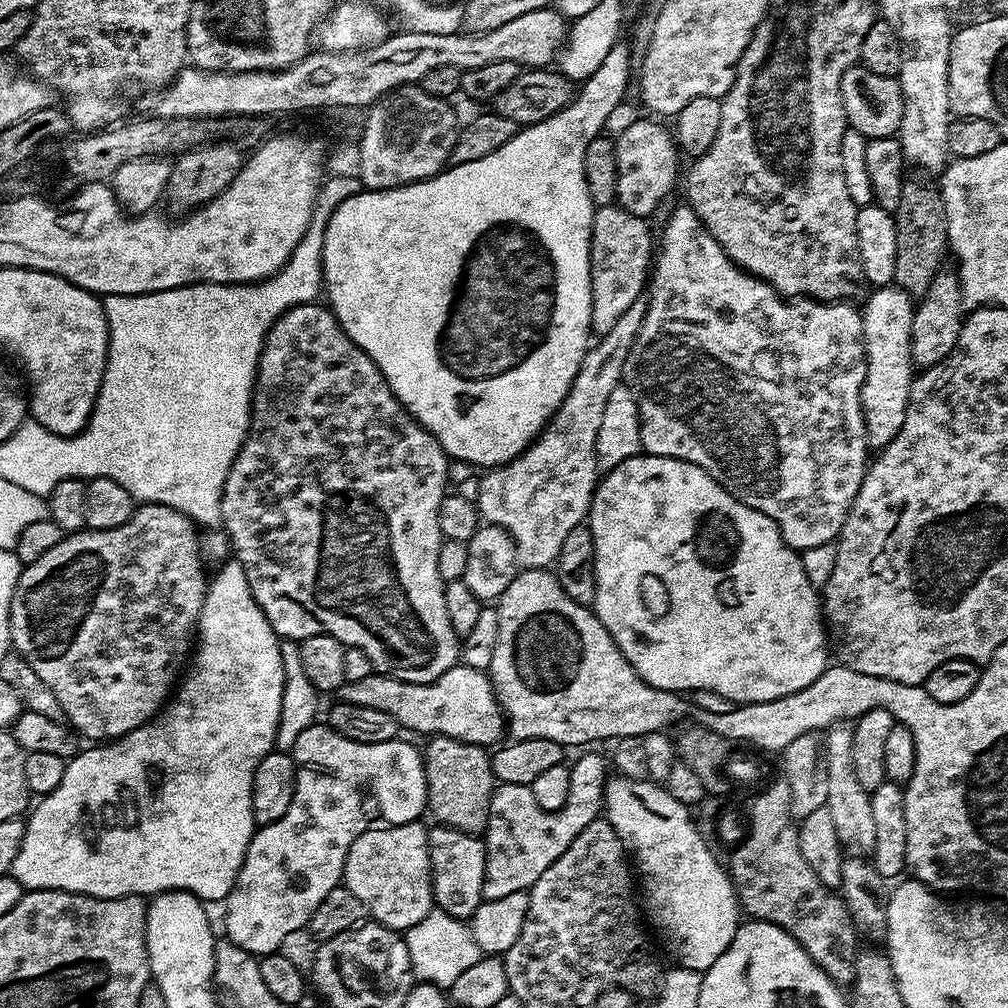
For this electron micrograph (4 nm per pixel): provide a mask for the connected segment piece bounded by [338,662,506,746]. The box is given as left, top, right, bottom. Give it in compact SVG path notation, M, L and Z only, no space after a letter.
M462 662L457 663L455 668L446 670L446 674L442 674L442 678L438 678L429 684L411 684L410 682L402 682L393 676L373 674L360 679L358 682L344 683L338 696L345 704L366 706L370 710L383 710L385 714L390 714L390 718L394 718L394 722L400 724L401 729L408 731L409 728L412 732L421 732L424 738L445 736L446 738L454 738L455 740L481 746L489 746L488 744L496 746L506 736L506 713L500 707L496 691L492 689L489 673L467 668Z

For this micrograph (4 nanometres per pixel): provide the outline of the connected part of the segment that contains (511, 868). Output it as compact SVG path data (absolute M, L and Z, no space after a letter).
M592 750L585 752L588 753L578 757L576 764L571 765L570 795L566 797L566 806L562 806L562 810L557 812L542 810L542 806L538 806L538 802L534 802L534 794L529 785L497 783L493 787L488 824L482 833L484 853L486 854L485 900L506 898L506 894L515 892L528 892L532 885L538 882L538 878L542 878L544 871L568 849L570 842L574 842L574 838L578 838L578 834L582 834L582 830L586 830L586 826L590 826L590 822L594 822L601 815L604 806L604 786L610 768L605 757L603 760L602 757L595 756Z

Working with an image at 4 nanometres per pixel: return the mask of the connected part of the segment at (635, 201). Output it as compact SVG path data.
M636 120L614 136L618 170L616 204L630 214L645 218L651 217L651 212L671 194L676 184L676 175L682 172L682 156L673 133L655 124L660 122L652 120Z

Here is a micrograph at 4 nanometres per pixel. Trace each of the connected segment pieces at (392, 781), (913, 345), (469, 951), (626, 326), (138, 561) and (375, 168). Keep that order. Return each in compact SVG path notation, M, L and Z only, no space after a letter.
M317 722L302 730L290 755L296 761L296 789L290 810L286 810L278 822L253 831L232 893L223 905L227 939L257 958L281 951L285 947L283 944L299 928L309 927L322 898L326 898L330 890L341 887L346 854L350 854L350 846L354 846L358 834L373 826L409 824L412 820L420 820L428 806L428 779L421 749L407 744L404 738L381 744L354 742Z
M941 267L940 271L934 274L934 282L930 282L930 290L926 290L926 294L915 301L912 309L910 354L917 369L933 368L956 349L960 326L966 315L961 300L960 279L951 267Z
M433 907L432 912L422 918L422 922L410 926L403 933L403 938L410 950L413 977L425 984L437 984L445 990L451 989L465 970L470 970L474 962L482 959L471 923L454 918L437 907Z
M647 299L634 302L614 322L614 327L606 335L599 337L584 354L578 374L558 410L551 418L543 432L532 441L532 444L518 458L497 468L487 469L480 480L480 489L474 495L474 503L480 509L480 519L484 524L493 524L510 534L516 547L517 561L524 568L551 569L558 558L558 550L562 550L562 541L566 534L574 530L574 526L585 523L588 507L592 505L592 495L596 492L598 469L596 467L596 439L598 426L602 426L602 413L606 411L606 402L610 402L610 394L621 387L626 358L638 338L638 330L642 330L642 322L648 309Z
M140 504L130 519L122 522L122 526L114 526L110 530L88 528L83 532L65 535L64 540L58 542L58 546L54 546L46 554L42 554L42 558L38 558L38 562L23 565L18 578L16 593L12 599L11 647L15 651L17 648L24 655L22 657L23 663L29 664L34 670L34 674L38 674L38 678L42 678L42 682L46 682L46 686L50 686L50 690L54 690L67 723L83 739L85 736L88 742L107 742L116 739L117 736L125 736L130 730L142 726L147 720L152 719L169 699L170 693L189 659L190 649L193 647L194 637L198 632L200 611L204 605L204 593L206 591L205 557L202 555L201 533L198 534L196 531L198 531L196 521L170 506Z
M405 86L387 92L381 100L367 109L363 117L364 133L358 136L362 154L362 172L360 183L365 189L397 188L403 184L413 184L419 180L429 180L444 171L452 155L452 147L456 141L458 123L453 105L442 98L434 98L426 94L418 86Z

